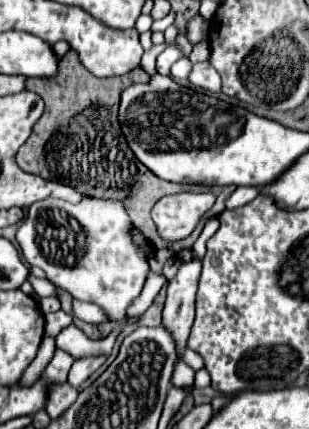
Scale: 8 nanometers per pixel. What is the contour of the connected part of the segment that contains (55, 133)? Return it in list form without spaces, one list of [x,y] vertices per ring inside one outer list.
[[[68,51],[59,59],[58,73],[54,75],[54,79],[26,81],[26,89],[38,93],[44,99],[46,107],[42,117],[36,121],[32,135],[18,149],[16,163],[26,173],[70,185],[82,195],[124,201],[132,223],[154,245],[154,249],[168,249],[168,245],[158,239],[154,221],[150,219],[150,209],[164,195],[202,191],[204,187],[178,185],[158,179],[150,169],[136,161],[134,153],[128,149],[118,123],[120,93],[128,85],[146,83],[148,79],[150,75],[142,67],[136,67],[134,71],[118,77],[94,77],[90,71],[86,71],[86,67],[82,67],[76,51]]]

